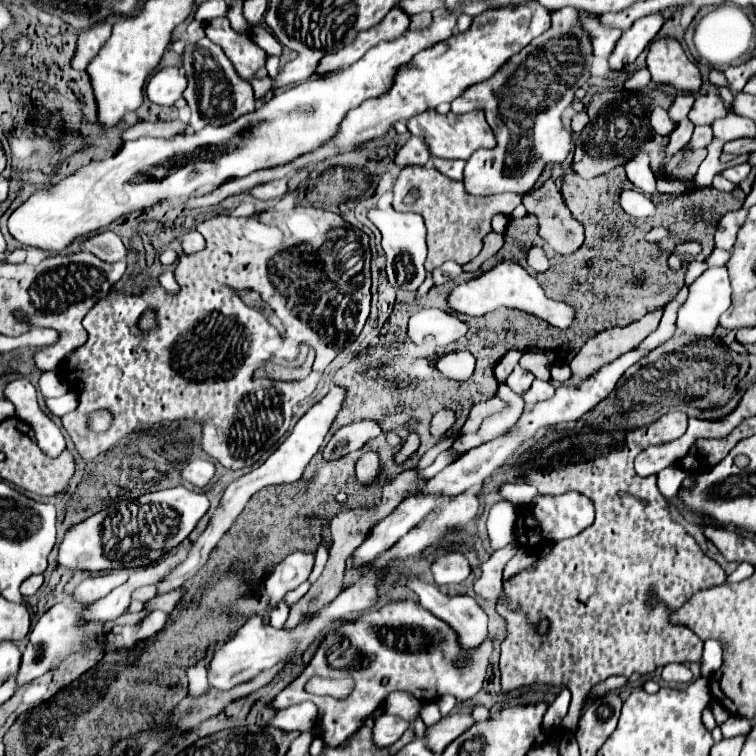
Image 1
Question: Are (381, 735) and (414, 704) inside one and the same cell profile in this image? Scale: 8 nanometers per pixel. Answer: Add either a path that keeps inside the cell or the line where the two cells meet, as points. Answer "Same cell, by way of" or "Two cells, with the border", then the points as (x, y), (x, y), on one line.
Two cells, with the border (384, 712), (388, 715), (395, 715), (397, 717), (401, 717), (401, 719), (404, 719), (410, 725), (412, 725)

